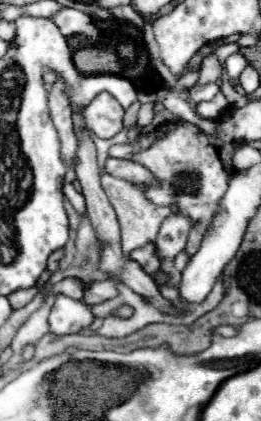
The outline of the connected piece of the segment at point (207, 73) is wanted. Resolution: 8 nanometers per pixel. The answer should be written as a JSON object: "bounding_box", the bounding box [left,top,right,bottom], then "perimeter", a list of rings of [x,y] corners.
{"bounding_box":[197,54,223,86],"perimeter":[[[209,54],[209,56],[203,60],[203,66],[201,66],[197,84],[199,84],[199,86],[205,86],[205,84],[209,84],[209,82],[217,82],[221,70],[223,70],[223,68],[221,68],[221,62],[217,60],[217,56],[215,56],[215,54]]]}

